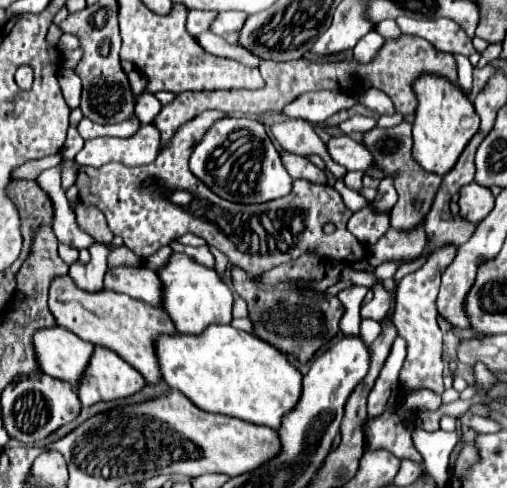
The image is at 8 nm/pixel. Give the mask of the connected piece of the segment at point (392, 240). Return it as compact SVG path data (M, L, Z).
M424 225L410 233L388 229L382 239L368 247L368 263L378 267L384 261L414 261L420 251L424 251Z

